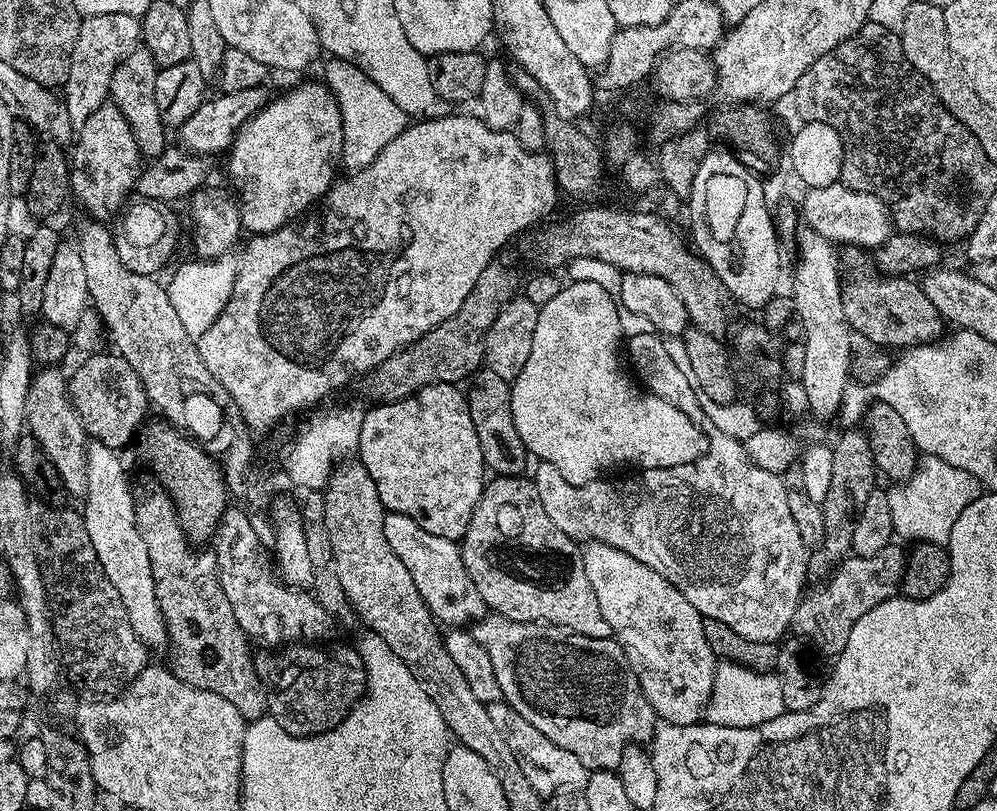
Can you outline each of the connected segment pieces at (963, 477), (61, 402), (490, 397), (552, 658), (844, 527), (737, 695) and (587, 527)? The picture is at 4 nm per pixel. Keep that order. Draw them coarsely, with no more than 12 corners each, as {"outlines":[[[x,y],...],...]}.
{"outlines":[[[928,462],[888,496],[897,537],[947,545],[977,481]],[[44,366],[27,427],[69,493],[86,489],[90,440],[69,377]],[[481,370],[466,392],[485,465],[524,476],[511,383]],[[485,615],[503,703],[616,770],[656,711],[623,646]],[[859,427],[831,445],[824,540],[806,572],[831,576],[852,552],[861,504],[878,471]],[[717,663],[711,723],[755,728],[783,716],[779,675]],[[700,406],[700,452],[579,485],[550,520],[753,644],[792,627],[787,492]]]}

